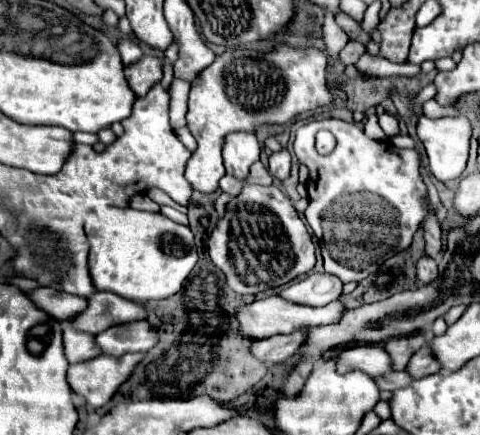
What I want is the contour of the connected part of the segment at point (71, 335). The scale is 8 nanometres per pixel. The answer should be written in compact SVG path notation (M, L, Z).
M70 326L64 328L64 354L70 364L92 360L94 356L100 356L102 352L94 344L92 334L82 334L80 330L74 330Z

